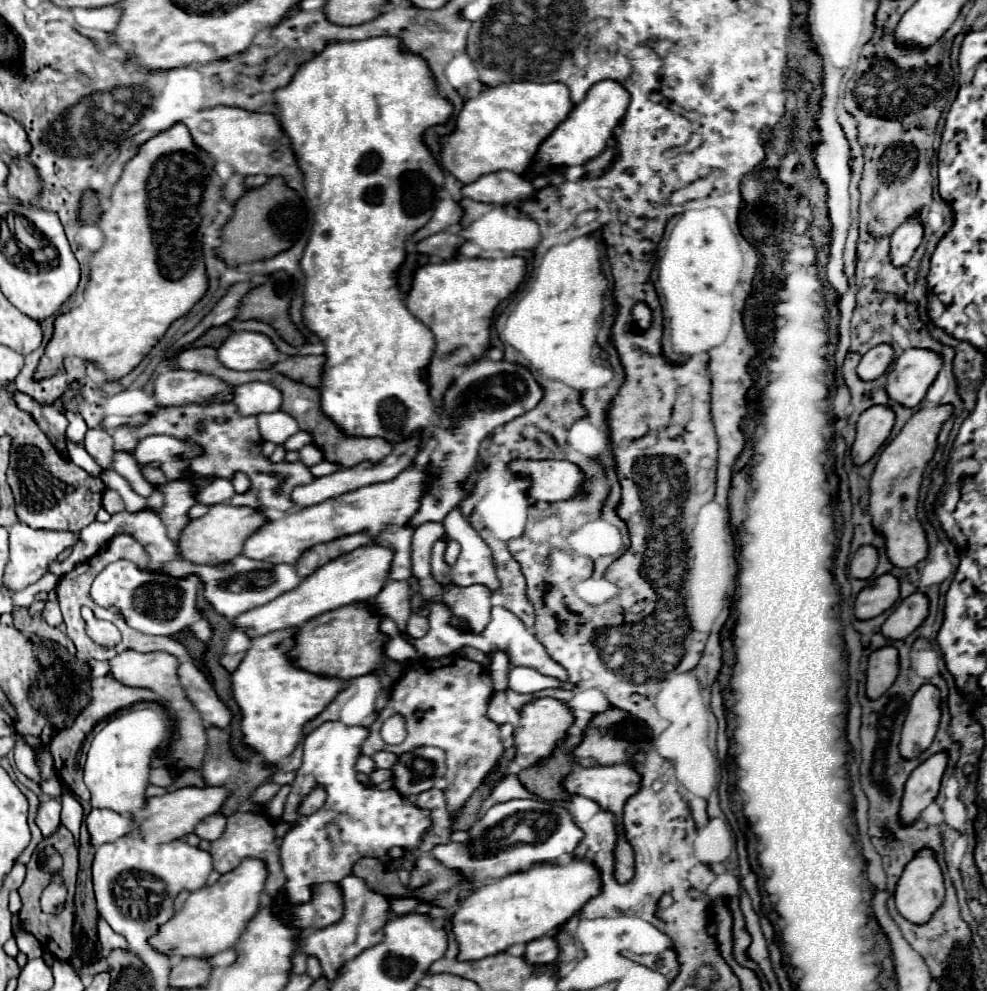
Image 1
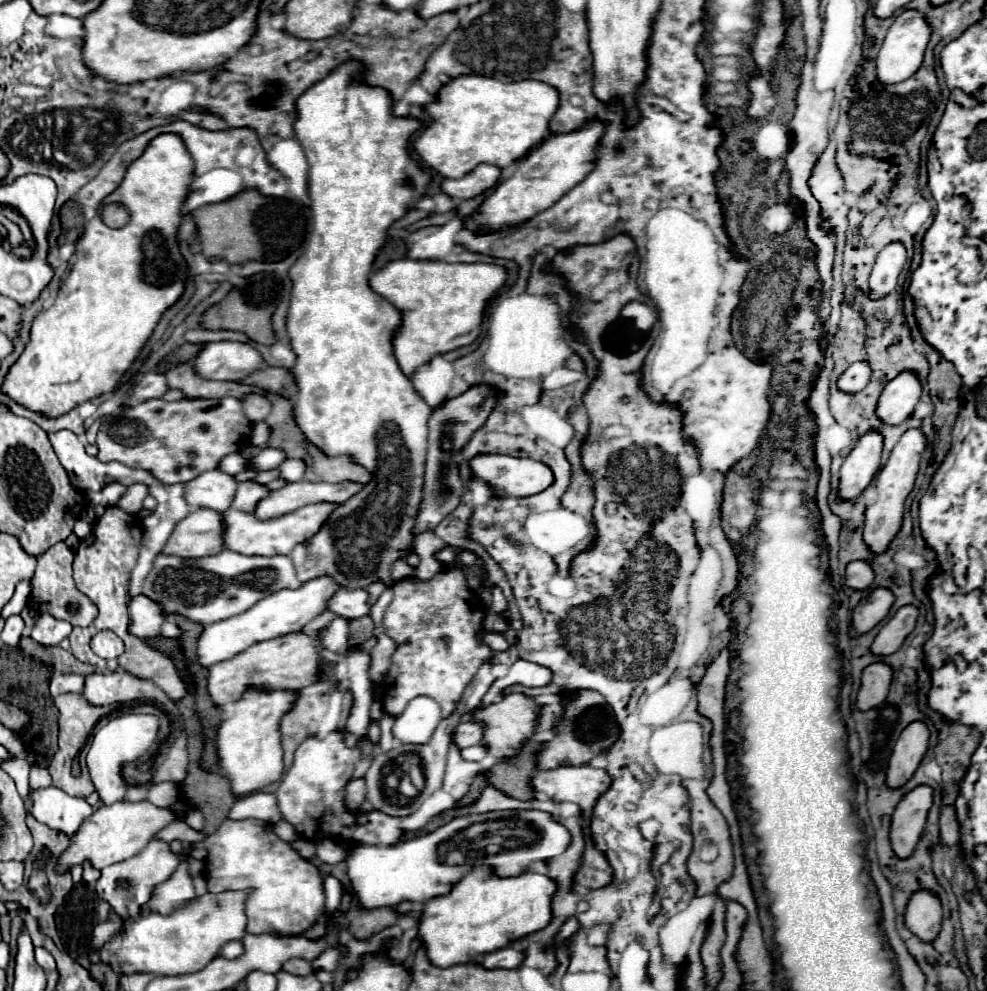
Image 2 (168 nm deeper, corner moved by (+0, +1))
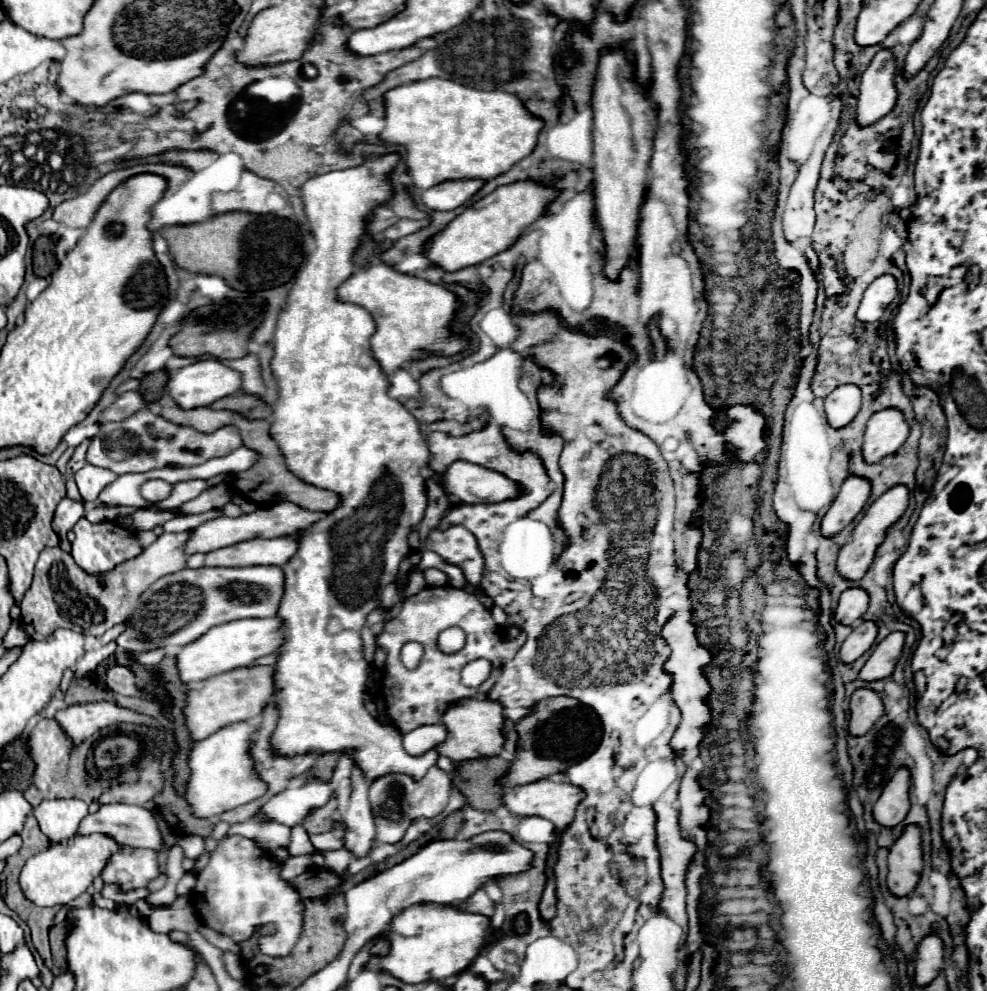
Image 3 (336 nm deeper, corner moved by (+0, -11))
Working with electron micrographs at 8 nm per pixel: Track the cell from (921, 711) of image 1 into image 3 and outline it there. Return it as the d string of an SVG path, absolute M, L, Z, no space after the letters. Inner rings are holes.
M900 768L896 776L892 776L892 780L886 784L882 796L872 808L872 816L880 826L892 828L906 818L910 810L908 788L910 788L910 774L906 768Z

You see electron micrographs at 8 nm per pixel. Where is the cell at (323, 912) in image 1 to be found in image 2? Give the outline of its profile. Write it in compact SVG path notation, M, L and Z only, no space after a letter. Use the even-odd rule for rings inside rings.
M230 820L206 836L208 892L254 888L246 900L250 934L302 934L326 914L326 894L320 870L272 832L264 820Z

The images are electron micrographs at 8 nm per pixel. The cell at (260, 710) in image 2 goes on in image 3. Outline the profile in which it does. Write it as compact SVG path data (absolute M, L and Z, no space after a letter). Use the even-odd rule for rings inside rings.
M238 722L230 724L228 728L222 728L220 732L208 736L200 744L192 744L190 756L188 756L188 766L190 766L190 778L186 784L186 802L190 806L190 814L196 818L210 818L216 814L222 814L226 810L238 808L242 804L248 804L266 792L266 784L256 776L254 766L252 766L252 756L250 756L250 734L256 728ZM230 752L226 756L214 756Z

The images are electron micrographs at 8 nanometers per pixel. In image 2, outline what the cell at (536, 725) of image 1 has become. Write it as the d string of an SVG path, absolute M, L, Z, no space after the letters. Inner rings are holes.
M508 694L508 696L502 698L502 702L490 704L488 708L480 710L474 716L476 720L482 720L486 724L486 732L484 732L482 744L488 746L488 752L492 756L502 758L502 760L508 760L508 758L520 754L524 742L528 742L530 736L536 730L536 724L538 724L538 718L540 718L540 710L542 710L542 706L538 702L534 702L530 696L526 696L526 694Z

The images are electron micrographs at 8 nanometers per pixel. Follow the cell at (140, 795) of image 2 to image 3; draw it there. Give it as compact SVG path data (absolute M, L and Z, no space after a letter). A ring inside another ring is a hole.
M106 804L96 814L88 814L80 826L80 836L104 834L118 844L132 848L160 850L162 836L150 810L130 804Z

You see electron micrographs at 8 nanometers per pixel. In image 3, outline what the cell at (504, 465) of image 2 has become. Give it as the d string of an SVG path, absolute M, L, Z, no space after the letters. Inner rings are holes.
M452 462L440 478L450 502L500 502L520 496L520 488L506 476L468 462Z

